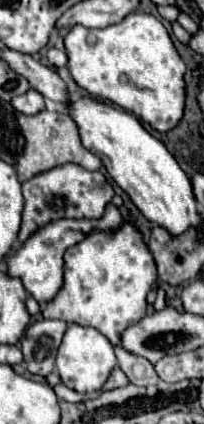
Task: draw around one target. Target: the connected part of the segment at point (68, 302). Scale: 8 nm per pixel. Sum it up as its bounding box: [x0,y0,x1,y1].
[42,223,158,345]

